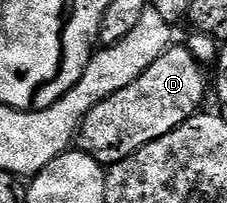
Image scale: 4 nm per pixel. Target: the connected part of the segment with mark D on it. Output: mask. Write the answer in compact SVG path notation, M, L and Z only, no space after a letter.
M170 46L156 62L146 70L131 86L123 86L111 98L99 102L85 117L77 128L75 144L80 151L94 156L102 165L112 166L123 162L131 154L135 154L143 146L155 142L155 138L163 138L163 134L171 134L183 122L187 122L202 107L205 100L205 72L206 69L191 54L188 46Z

